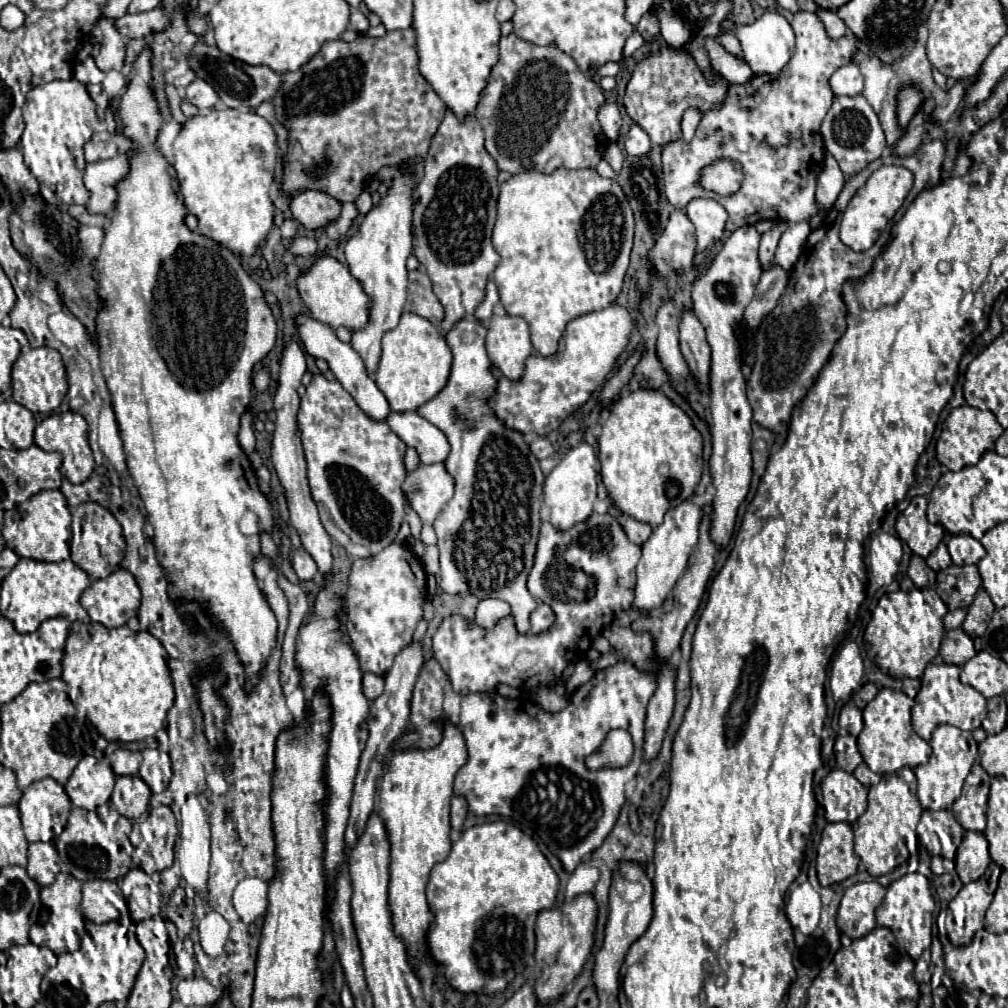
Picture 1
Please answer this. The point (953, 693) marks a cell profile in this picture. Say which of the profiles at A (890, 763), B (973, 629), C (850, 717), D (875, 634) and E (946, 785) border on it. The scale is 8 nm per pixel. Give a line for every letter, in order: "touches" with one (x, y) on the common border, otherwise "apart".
A: touches (913, 727)
B: apart
C: apart
D: touches (925, 669)
E: touches (949, 724)

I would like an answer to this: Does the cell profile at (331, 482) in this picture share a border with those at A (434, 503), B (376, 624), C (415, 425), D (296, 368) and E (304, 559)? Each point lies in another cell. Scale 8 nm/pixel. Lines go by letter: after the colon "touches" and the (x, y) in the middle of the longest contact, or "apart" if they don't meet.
A: touches (402, 486)
B: touches (374, 554)
C: touches (395, 433)
D: touches (305, 458)
E: apart

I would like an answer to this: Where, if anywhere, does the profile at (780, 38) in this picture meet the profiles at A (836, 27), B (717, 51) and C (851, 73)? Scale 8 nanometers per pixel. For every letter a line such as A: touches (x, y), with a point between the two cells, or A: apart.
A: apart
B: touches (748, 65)
C: apart

